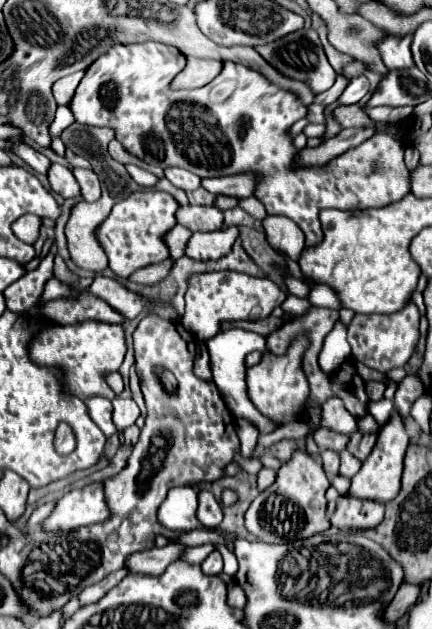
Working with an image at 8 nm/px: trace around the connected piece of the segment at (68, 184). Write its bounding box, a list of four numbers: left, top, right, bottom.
[48,163,80,199]

